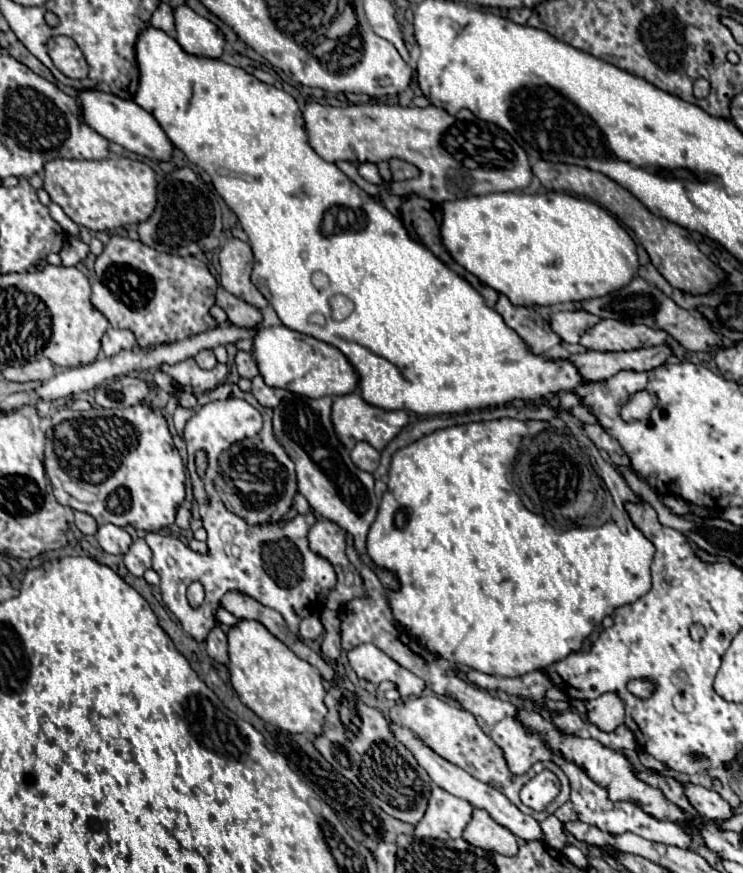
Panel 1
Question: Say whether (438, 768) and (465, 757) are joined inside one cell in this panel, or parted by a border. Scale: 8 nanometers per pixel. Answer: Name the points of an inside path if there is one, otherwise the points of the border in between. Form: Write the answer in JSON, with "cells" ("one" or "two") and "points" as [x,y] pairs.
{"cells":"two","points":[[416,736],[419,737],[419,740],[423,741],[423,744],[431,748],[435,754],[442,756],[447,762],[462,768],[473,778],[492,787]]}

